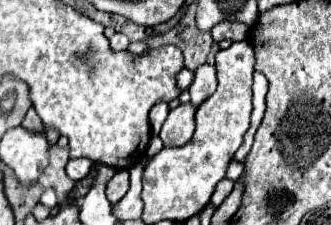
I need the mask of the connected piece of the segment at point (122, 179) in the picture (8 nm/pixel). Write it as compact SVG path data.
M117 171L113 179L107 183L107 199L111 205L117 205L117 201L123 199L123 195L129 191L129 171Z

